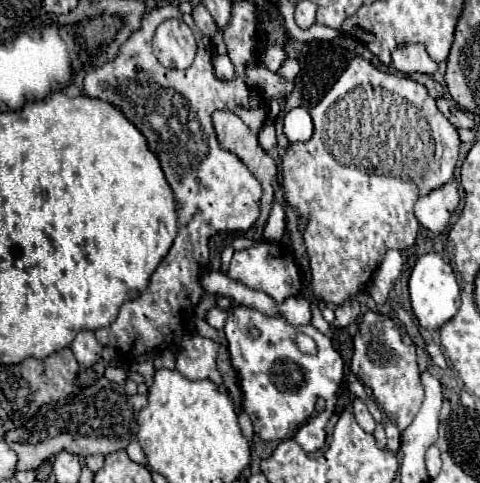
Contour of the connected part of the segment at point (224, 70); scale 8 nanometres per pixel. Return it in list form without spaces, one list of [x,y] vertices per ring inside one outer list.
[[[216,54],[212,58],[212,64],[214,64],[214,74],[218,78],[224,78],[226,80],[226,78],[232,78],[234,76],[234,66],[232,66],[228,54]]]

